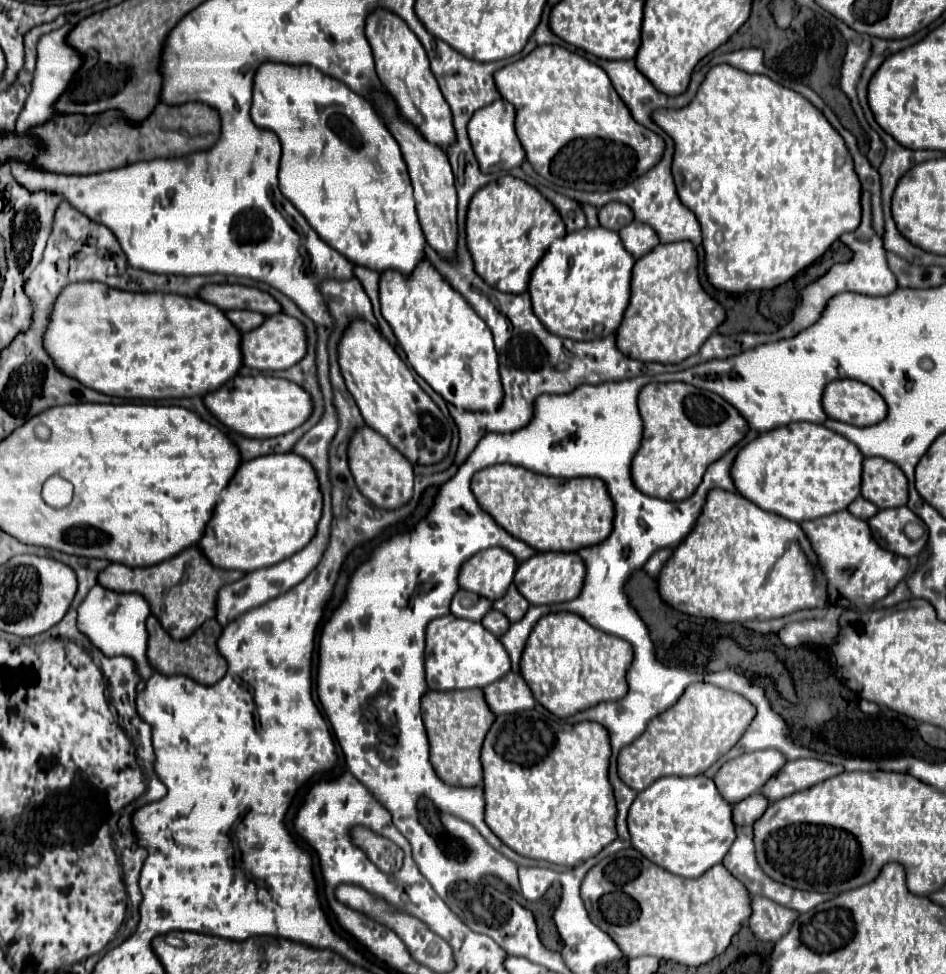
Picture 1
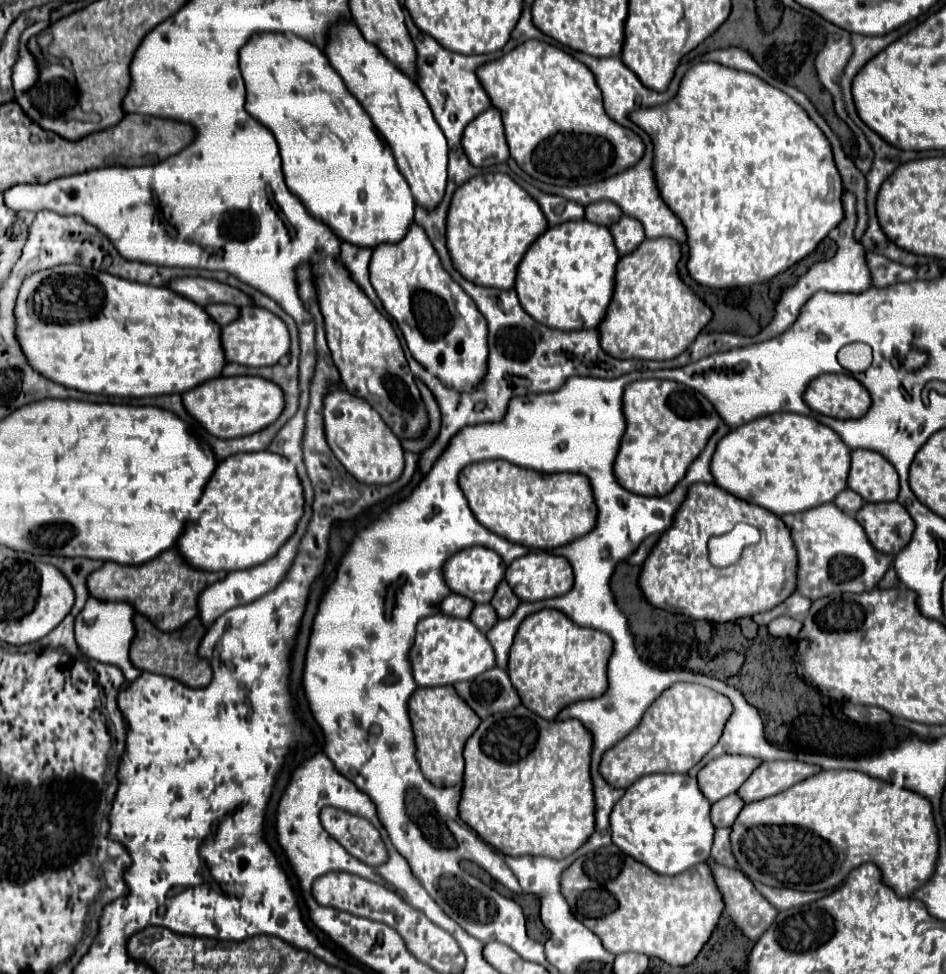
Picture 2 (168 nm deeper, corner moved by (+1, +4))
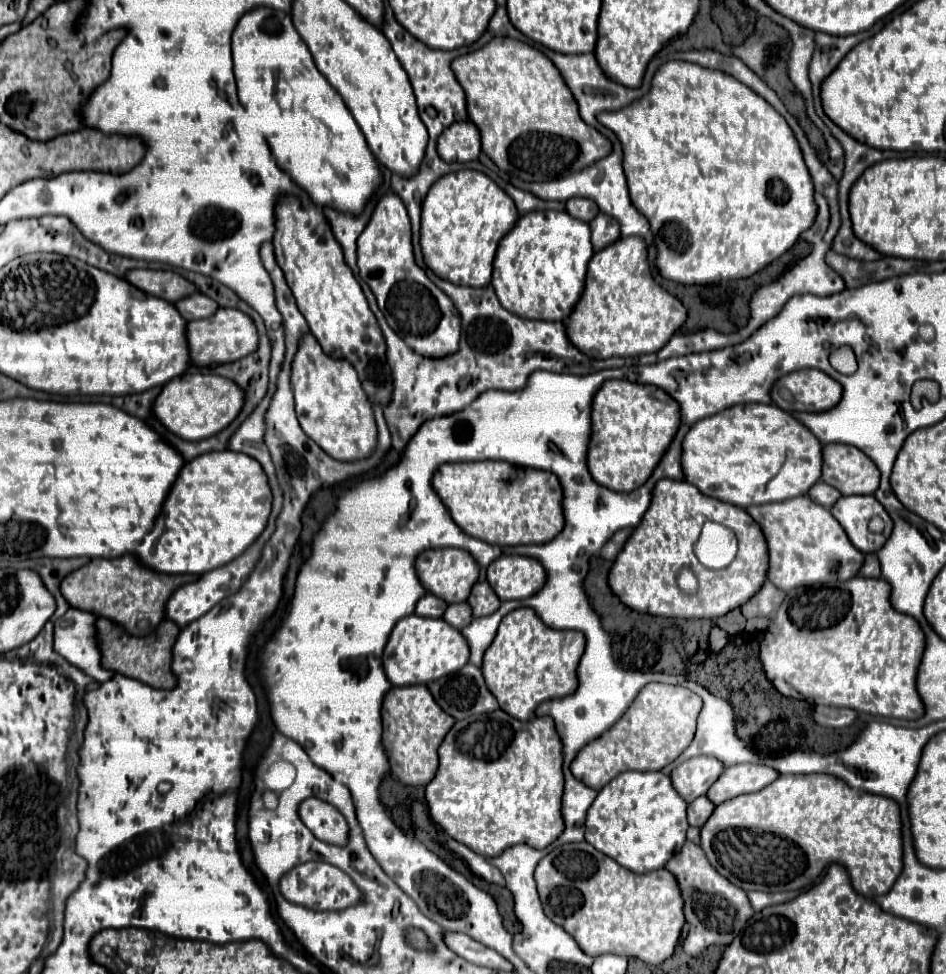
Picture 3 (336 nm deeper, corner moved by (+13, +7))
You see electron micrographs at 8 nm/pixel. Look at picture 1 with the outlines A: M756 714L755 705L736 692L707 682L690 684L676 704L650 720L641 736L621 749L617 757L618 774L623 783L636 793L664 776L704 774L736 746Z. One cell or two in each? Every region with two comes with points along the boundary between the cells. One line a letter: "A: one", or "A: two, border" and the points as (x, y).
A: one

